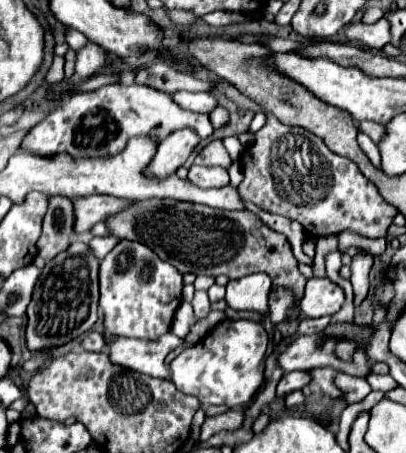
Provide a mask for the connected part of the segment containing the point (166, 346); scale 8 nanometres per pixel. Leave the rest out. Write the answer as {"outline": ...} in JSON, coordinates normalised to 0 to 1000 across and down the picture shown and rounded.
{"outline":[[[406,735],[387,753],[293,744],[273,757],[273,797],[387,837],[411,837],[416,801],[406,792],[446,762],[456,762],[456,748],[426,735]]]}

